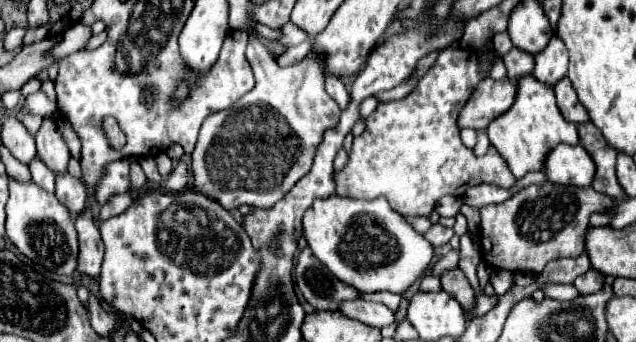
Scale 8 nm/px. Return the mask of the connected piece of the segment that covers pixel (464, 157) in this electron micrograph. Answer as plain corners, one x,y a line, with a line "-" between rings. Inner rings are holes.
446,49
438,53
436,63
430,71
418,81
418,85
400,101
380,103
376,111
366,119
366,129
360,137
354,139
354,145
348,155
348,163
342,171
334,171
336,193
340,197
354,199
376,199
386,197
394,211
402,215
430,215
438,199
444,195
462,197
470,187
480,183
494,183
500,187
510,187
516,179
510,175
506,161
494,147
484,157
476,157
472,149
464,147
458,135
456,117
462,105
472,95
474,87
484,79
482,75
482,57
466,49

